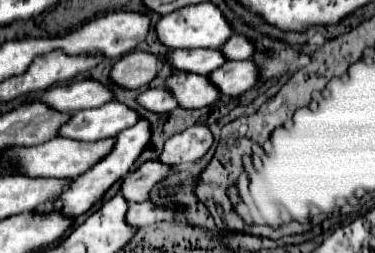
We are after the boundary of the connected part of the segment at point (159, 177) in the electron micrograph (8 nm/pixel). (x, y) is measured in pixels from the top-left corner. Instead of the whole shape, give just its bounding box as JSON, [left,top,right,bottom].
[121,160,175,202]

